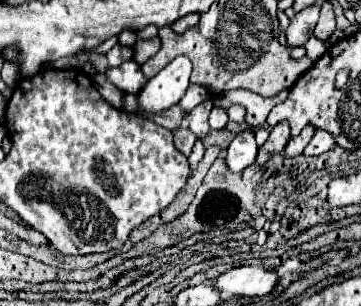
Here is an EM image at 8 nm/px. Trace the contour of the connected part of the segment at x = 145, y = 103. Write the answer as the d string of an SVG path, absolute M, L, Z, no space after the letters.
M177 56L142 88L138 94L140 108L146 112L162 112L178 104L190 86L191 73L192 63L189 58Z

